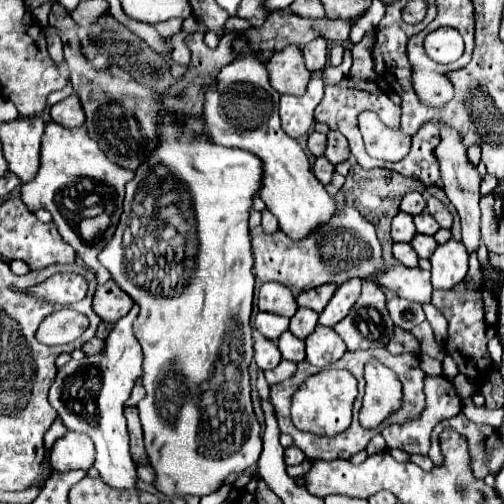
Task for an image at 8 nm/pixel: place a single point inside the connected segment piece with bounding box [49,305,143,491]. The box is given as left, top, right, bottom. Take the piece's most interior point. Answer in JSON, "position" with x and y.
{"position":[89,395]}

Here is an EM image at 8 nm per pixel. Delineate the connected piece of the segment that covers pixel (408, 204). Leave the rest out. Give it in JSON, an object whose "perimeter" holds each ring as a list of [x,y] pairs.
{"perimeter":[[[417,191],[407,193],[401,201],[401,211],[409,213],[409,215],[419,215],[423,209],[425,209],[425,197]]]}

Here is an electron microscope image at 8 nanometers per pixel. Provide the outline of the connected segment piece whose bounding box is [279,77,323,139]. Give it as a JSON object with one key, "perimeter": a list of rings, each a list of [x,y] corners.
{"perimeter":[[[311,77],[305,95],[283,95],[279,105],[281,115],[281,129],[293,137],[299,139],[301,135],[307,135],[313,129],[313,109],[319,105],[319,99],[323,97],[323,79]]]}

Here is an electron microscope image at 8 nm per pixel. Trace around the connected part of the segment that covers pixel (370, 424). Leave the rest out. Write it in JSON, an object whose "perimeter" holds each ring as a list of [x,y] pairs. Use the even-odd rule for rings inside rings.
{"perimeter":[[[371,359],[365,367],[365,397],[359,411],[359,423],[365,429],[377,429],[389,415],[401,409],[403,385],[399,377],[383,367],[377,359]]]}

